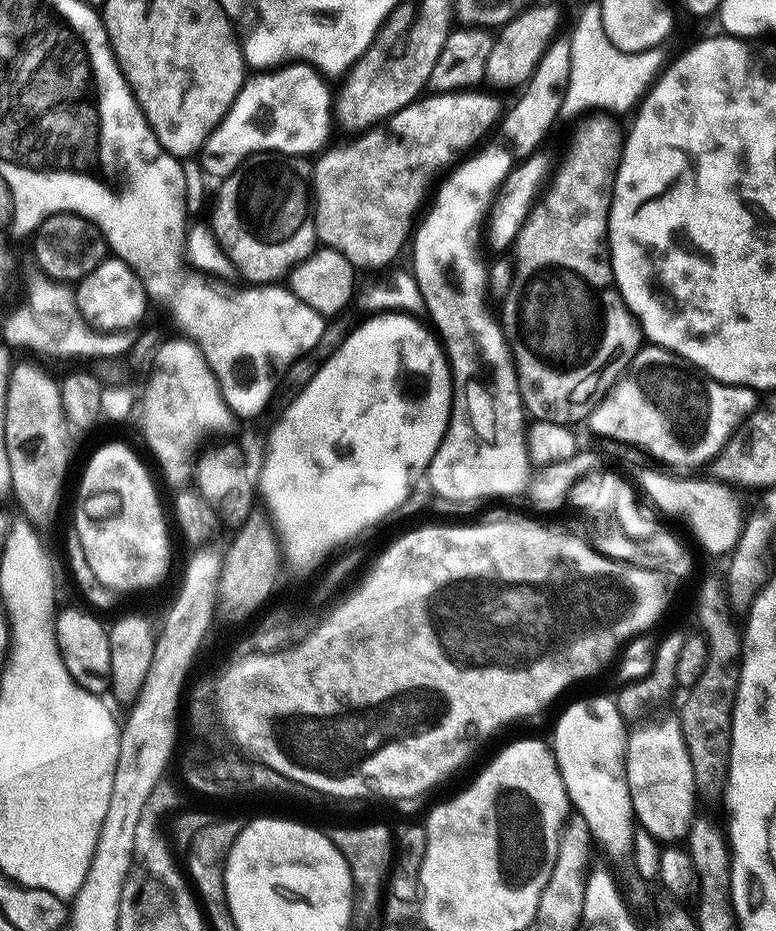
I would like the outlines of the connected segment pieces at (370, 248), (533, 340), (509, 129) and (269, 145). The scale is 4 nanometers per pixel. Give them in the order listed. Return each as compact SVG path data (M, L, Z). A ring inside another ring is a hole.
M484 90L421 95L406 107L399 108L393 116L383 121L382 126L367 129L363 134L349 139L352 140L349 144L340 144L337 148L329 147L321 151L312 164L310 181L310 191L314 197L317 241L323 247L332 248L342 254L342 258L350 261L357 270L384 268L403 248L405 251L413 235L414 221L421 211L420 203L423 202L428 187L430 192L437 177L445 170L451 169L465 154L471 153L475 149L472 147L495 124L497 127L501 119L502 108L500 110L499 102L491 96L493 93L480 91Z
M588 114L579 121L580 125L572 132L568 140L568 149L560 160L560 165L555 165L546 187L541 191L538 199L528 211L524 225L520 227L520 233L516 236L514 253L516 262L511 265L512 281L509 292L499 305L498 319L500 327L504 330L504 336L508 340L508 349L512 351L512 361L516 367L516 377L520 383L520 397L524 403L524 411L535 420L549 420L555 424L576 426L576 423L587 421L588 416L597 408L616 385L616 381L628 371L632 365L632 359L639 354L642 347L641 324L631 309L628 308L623 294L616 285L615 274L612 272L612 257L608 250L608 215L612 209L612 191L616 181L616 171L620 165L620 155L624 153L625 129L620 129L617 117L612 114Z
M553 39L548 49L542 54L534 74L523 89L524 94L517 100L516 105L502 118L504 136L516 147L517 157L532 155L541 147L540 143L548 136L552 123L560 116L560 107L567 82L570 80L570 44L567 39Z
M297 62L252 75L245 79L230 110L210 134L210 138L206 138L198 153L205 177L229 176L241 162L257 152L308 158L319 153L329 143L334 92L328 89L329 81L321 73L309 64Z

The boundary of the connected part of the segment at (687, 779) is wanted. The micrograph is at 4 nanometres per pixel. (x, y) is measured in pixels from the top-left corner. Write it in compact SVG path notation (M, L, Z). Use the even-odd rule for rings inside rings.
M679 719L660 720L657 724L648 724L637 732L633 731L626 763L639 827L647 829L657 842L683 841L698 816L698 793L694 766L690 762Z

